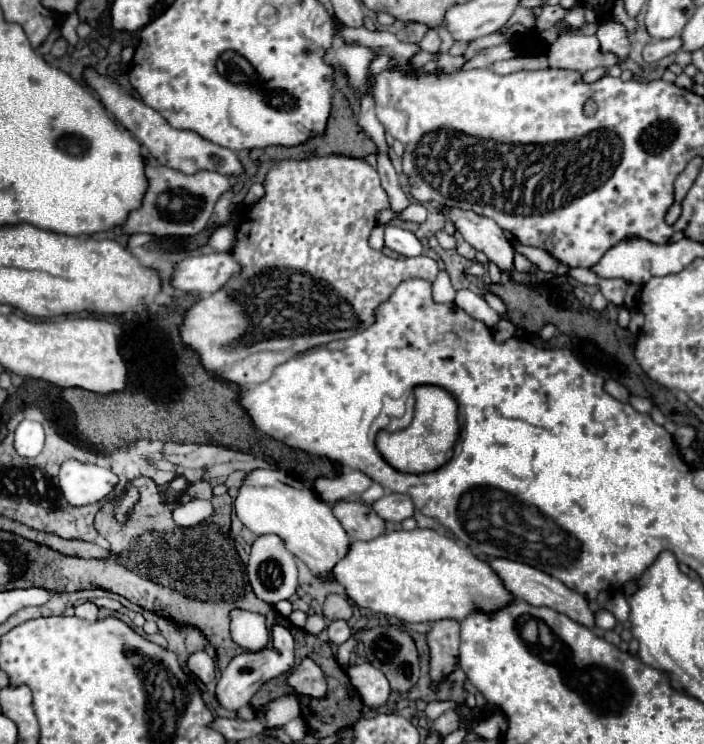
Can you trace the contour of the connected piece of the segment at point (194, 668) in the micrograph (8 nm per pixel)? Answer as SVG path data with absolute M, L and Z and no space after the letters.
M195 652L187 658L187 668L203 682L209 684L215 678L215 660L207 652Z

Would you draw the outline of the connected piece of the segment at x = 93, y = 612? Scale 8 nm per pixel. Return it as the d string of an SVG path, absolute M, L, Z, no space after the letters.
M91 602L81 604L81 606L75 608L75 616L85 618L85 620L89 620L89 622L97 622L97 612L99 612L99 608L97 608L95 604L91 604Z

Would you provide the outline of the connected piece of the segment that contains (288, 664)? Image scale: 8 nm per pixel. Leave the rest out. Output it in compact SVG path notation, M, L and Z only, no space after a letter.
M286 627L284 629L272 629L271 636L273 644L259 650L259 652L243 652L239 656L235 656L229 666L223 670L219 682L217 682L217 690L215 696L219 700L219 704L227 710L239 710L241 706L247 706L251 696L271 678L277 678L279 674L285 674L293 668L293 635Z

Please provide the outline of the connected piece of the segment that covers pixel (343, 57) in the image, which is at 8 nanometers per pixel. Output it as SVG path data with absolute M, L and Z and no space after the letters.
M339 46L331 48L325 56L327 64L341 64L349 76L349 84L363 92L367 88L369 78L369 62L379 54L381 50L371 50L365 46Z

